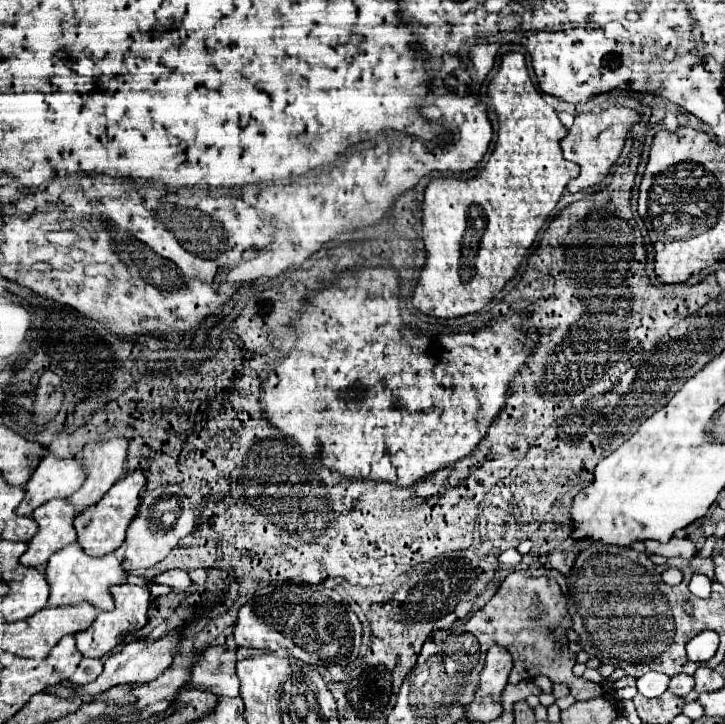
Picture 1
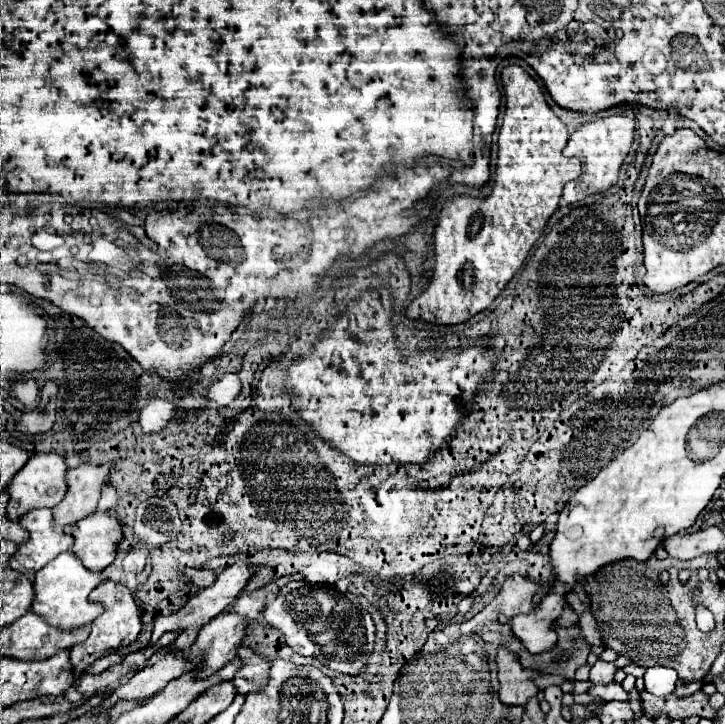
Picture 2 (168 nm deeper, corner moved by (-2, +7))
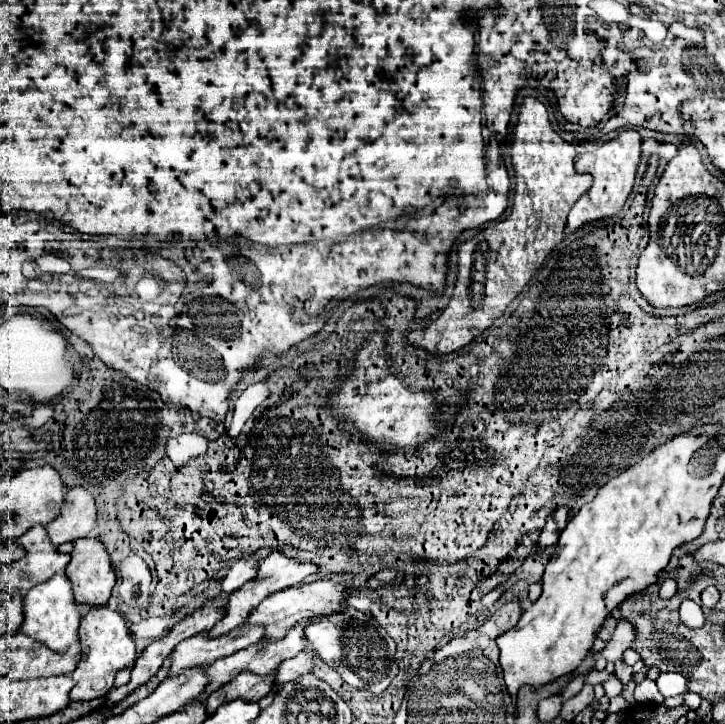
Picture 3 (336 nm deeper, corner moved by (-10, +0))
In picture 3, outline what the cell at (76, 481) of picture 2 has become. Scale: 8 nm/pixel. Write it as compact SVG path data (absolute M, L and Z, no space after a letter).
M70 487L66 491L64 507L60 515L46 525L46 531L54 545L86 537L96 527L96 501L84 487Z

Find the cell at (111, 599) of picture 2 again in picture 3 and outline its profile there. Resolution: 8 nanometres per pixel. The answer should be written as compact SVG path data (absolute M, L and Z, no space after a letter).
M96 605L88 611L88 615L80 623L80 645L82 645L82 659L72 673L76 687L70 691L72 701L92 701L104 697L106 691L114 685L114 675L126 667L134 667L136 661L136 645L132 633L128 629L126 617L110 609L108 605Z

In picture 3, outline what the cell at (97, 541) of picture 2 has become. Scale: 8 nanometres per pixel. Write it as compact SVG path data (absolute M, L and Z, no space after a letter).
M76 539L70 543L64 543L58 547L62 553L70 553L72 559L66 567L66 575L72 579L74 583L74 595L78 599L78 603L88 603L88 605L104 605L110 599L110 591L116 583L116 573L114 573L114 565L110 561L110 555L104 547L104 543L100 543L100 539Z

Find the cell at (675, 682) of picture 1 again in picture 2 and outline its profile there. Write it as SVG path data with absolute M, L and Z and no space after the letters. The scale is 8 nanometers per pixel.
M678 680L674 694L676 696L690 696L690 694L698 692L700 688L702 688L702 682L684 682L684 680Z

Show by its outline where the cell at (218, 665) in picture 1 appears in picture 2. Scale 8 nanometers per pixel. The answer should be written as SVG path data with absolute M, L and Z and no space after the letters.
M240 648L238 658L244 662L244 666L232 678L234 686L238 688L238 694L248 696L252 692L260 692L260 688L264 688L264 684L268 682L270 660L260 654L254 654L250 648Z

